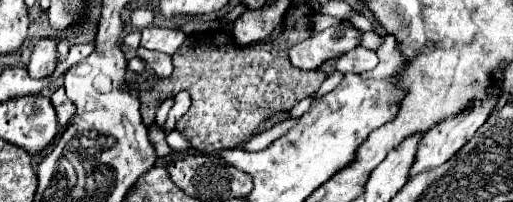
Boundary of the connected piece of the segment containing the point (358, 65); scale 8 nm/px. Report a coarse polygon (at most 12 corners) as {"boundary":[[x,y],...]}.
{"boundary":[[363,46],[339,56],[335,70],[359,74],[377,66],[377,54]]}

